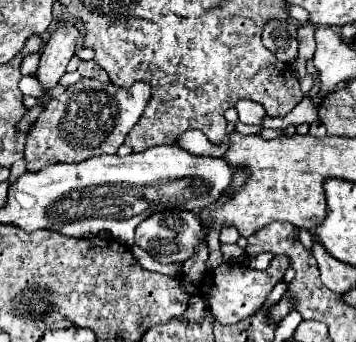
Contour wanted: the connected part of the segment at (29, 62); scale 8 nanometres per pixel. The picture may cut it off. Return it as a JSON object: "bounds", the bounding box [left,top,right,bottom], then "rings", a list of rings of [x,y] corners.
{"bounds":[21,53,39,75],"rings":[[[31,53],[31,55],[27,55],[27,57],[23,59],[23,63],[21,63],[21,73],[23,73],[23,75],[35,75],[37,65],[39,65],[39,53]]]}

